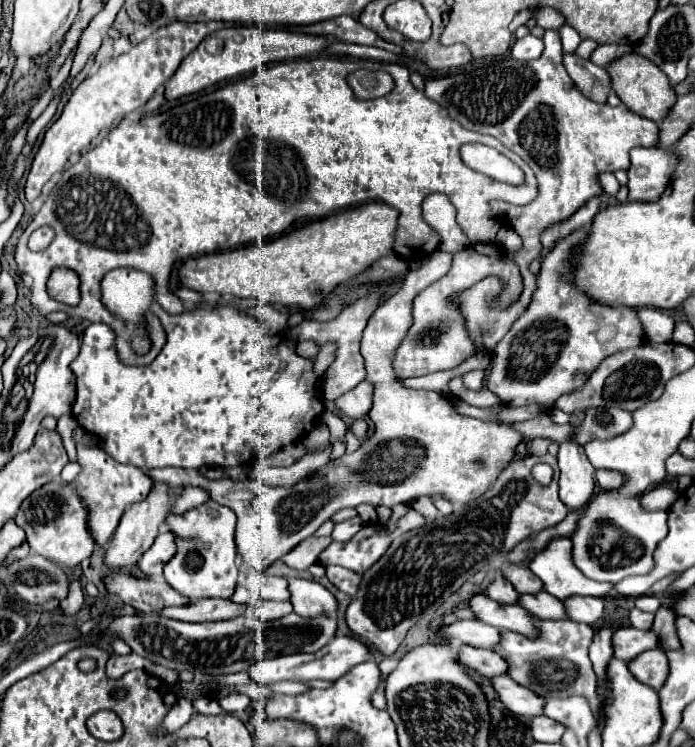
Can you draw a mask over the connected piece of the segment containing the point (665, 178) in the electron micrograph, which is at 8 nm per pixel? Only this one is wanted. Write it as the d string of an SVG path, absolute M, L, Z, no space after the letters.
M635 147L631 151L629 167L629 201L653 201L659 199L669 183L677 159L669 155L669 149L643 149Z

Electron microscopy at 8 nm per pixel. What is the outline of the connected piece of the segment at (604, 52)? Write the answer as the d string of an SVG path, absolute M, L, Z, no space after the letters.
M599 45L593 53L591 53L591 61L599 67L605 67L607 63L611 63L615 57L619 55L625 55L633 51L631 47L623 47L623 45Z

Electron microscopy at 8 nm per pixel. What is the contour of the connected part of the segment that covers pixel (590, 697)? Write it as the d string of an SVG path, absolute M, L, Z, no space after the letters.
M533 615L533 625L539 631L535 639L521 633L501 631L501 641L493 647L493 651L507 661L509 667L505 675L509 675L523 687L529 687L543 699L583 695L589 701L595 719L599 721L601 707L597 697L597 675L589 663L589 643L593 639L593 627L561 619L539 619L537 615Z

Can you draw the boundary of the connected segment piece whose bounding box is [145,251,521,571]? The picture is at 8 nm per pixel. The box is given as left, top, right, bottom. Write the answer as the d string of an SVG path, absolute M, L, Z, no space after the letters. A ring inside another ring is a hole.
M435 251L419 269L409 271L401 289L373 313L363 331L361 355L367 367L367 381L375 385L371 409L373 435L363 439L357 451L329 461L323 469L293 487L271 487L257 479L211 481L195 469L149 469L145 475L165 481L173 489L205 489L213 501L233 509L237 515L235 543L243 555L243 567L249 571L265 571L275 559L311 537L333 513L345 507L357 507L361 503L395 507L397 503L411 503L415 497L437 493L453 505L465 505L481 497L503 467L509 465L521 435L511 425L457 413L453 401L441 393L405 389L391 365L395 351L413 325L413 297L449 271L451 257L451 253ZM475 459L481 459L481 463Z

